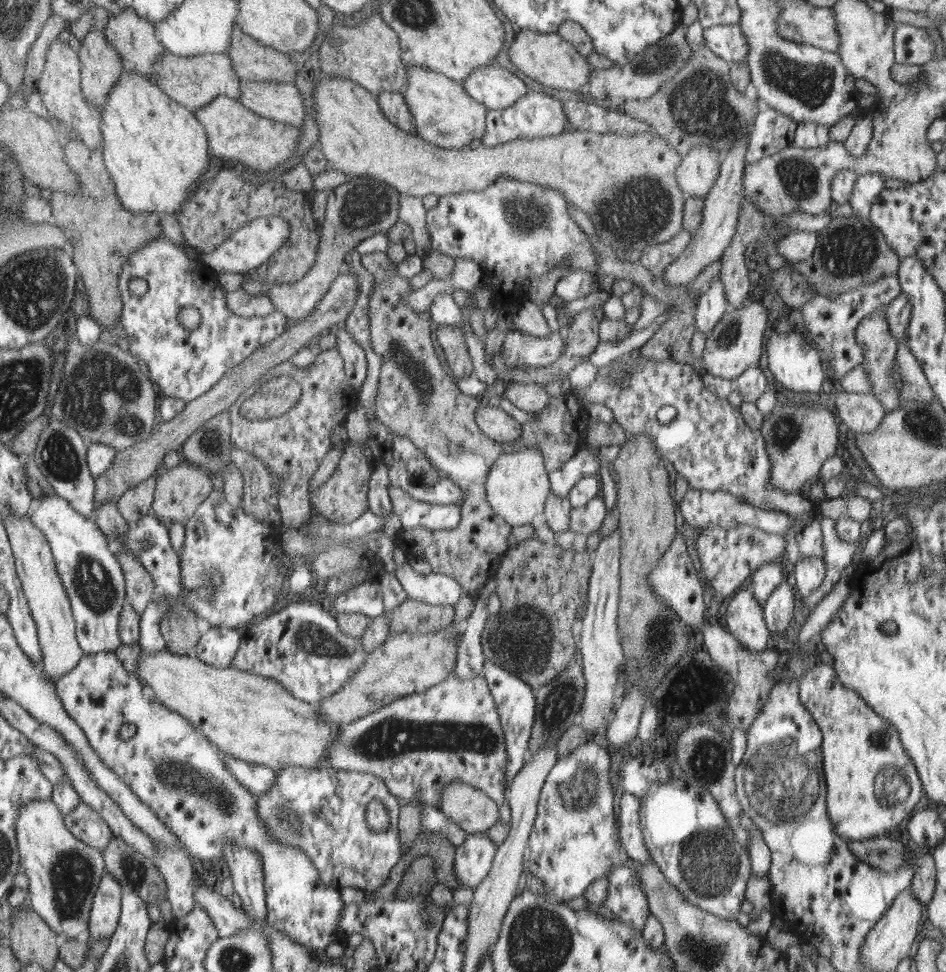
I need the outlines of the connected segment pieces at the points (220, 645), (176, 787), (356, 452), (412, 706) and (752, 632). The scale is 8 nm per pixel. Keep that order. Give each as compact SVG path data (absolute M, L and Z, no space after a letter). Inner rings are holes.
M210 627L195 646L194 656L206 664L218 668L230 667L232 659L239 651L241 642L241 630L228 627Z
M115 651L84 654L76 668L56 679L54 685L68 716L83 729L91 748L136 794L136 797L164 821L169 831L172 831L184 845L190 857L221 868L225 873L227 871L223 851L225 842L237 842L241 846L258 851L264 869L262 873L267 902L267 924L286 932L291 940L299 942L308 952L316 956L323 956L329 944L343 940L345 934L339 928L339 920L346 902L343 900L342 892L327 885L320 878L318 870L306 853L292 848L292 845L278 843L269 836L257 812L258 796L239 784L224 764L221 753L206 737L198 736L186 718L144 696L140 680L127 671ZM129 724L136 725L139 734L124 742L120 740L120 730L122 726Z
M348 441L343 449L342 458L338 462L332 476L316 490L309 491L309 502L313 510L327 520L336 524L350 524L369 509L367 494L374 466L364 454L361 443Z
M454 668L442 683L435 684L430 690L395 700L373 714L342 726L328 750L328 758L319 769L373 773L383 778L390 792L400 796L402 803L410 803L414 797L420 797L422 803L438 806L443 799L444 788L460 782L482 790L502 805L507 799L509 754L499 711L482 674L474 679L462 680Z
M745 585L729 600L723 625L740 641L745 652L748 648L762 651L773 645L766 626L764 611L750 586Z

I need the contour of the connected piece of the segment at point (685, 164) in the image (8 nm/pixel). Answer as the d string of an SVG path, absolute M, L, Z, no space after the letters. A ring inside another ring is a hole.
M710 145L691 148L679 164L677 176L679 187L690 197L702 197L711 191L719 178L722 155Z

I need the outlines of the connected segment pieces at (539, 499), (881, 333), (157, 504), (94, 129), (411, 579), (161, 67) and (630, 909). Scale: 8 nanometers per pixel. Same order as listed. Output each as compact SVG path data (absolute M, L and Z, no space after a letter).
M526 447L520 452L504 453L495 460L487 476L487 500L496 513L512 524L512 527L530 525L530 522L542 514L550 496L550 482L544 470L543 452L536 447Z
M878 310L870 318L864 318L856 327L855 339L863 350L863 361L860 365L868 373L868 379L870 379L872 389L874 389L872 393L884 405L886 412L889 413L901 406L903 399L897 393L896 388L894 388L894 382L890 378L893 360L897 356L897 343L893 335L889 333L889 324L885 314L884 310Z
M183 460L176 467L168 468L166 473L157 478L154 500L151 506L152 514L159 517L162 523L167 526L174 523L185 524L195 514L196 508L202 506L208 492L212 492L212 482L204 474L204 470L198 465Z
M58 37L52 41L46 53L44 70L37 84L37 93L49 114L57 116L67 126L73 126L81 142L87 144L88 148L102 147L102 112L93 107L83 96L79 53L72 50L69 44L62 42Z
M404 563L397 567L394 574L394 578L406 589L408 599L432 605L455 605L460 595L464 594L462 584L458 580L433 572L429 575L420 575L414 572L410 564Z
M170 52L164 53L159 61L155 62L155 83L168 96L185 105L193 113L202 110L208 103L212 103L218 96L226 95L238 99L242 95L242 80L235 72L234 63L227 53L208 53L181 57Z
M628 865L616 867L608 876L610 887L604 906L610 908L624 923L642 931L649 917L647 893Z

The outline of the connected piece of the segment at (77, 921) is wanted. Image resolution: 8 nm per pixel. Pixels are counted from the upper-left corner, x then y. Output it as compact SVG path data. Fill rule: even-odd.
M52 800L28 801L21 806L16 836L22 867L29 880L28 905L57 934L76 939L90 931L91 904L106 872L103 850L80 840L66 825L62 809Z

